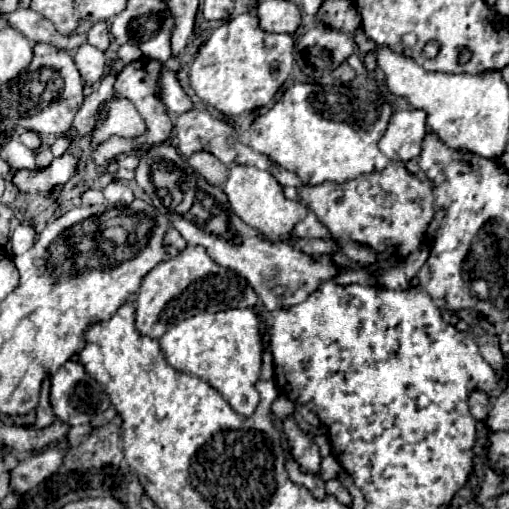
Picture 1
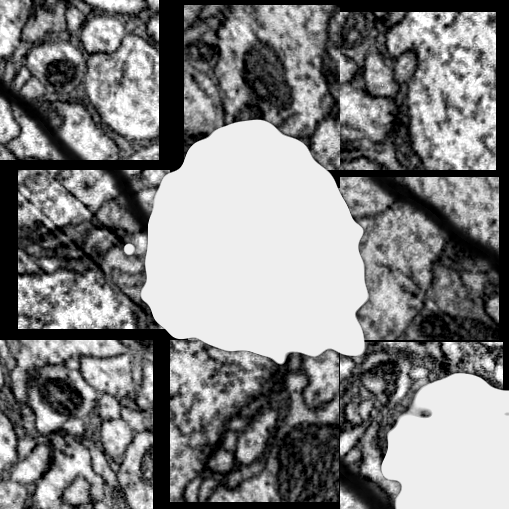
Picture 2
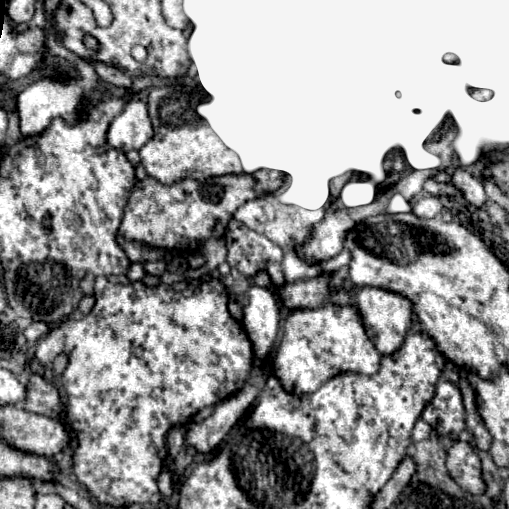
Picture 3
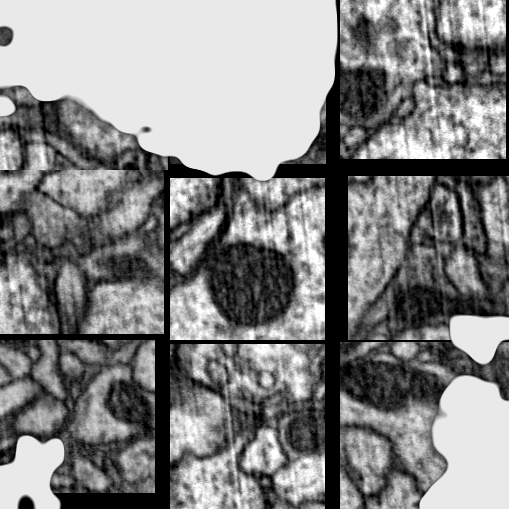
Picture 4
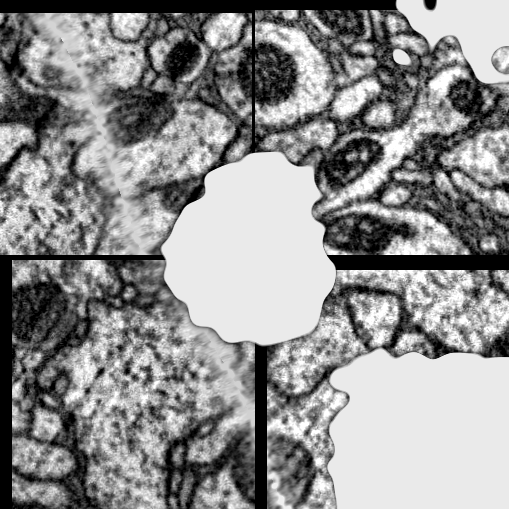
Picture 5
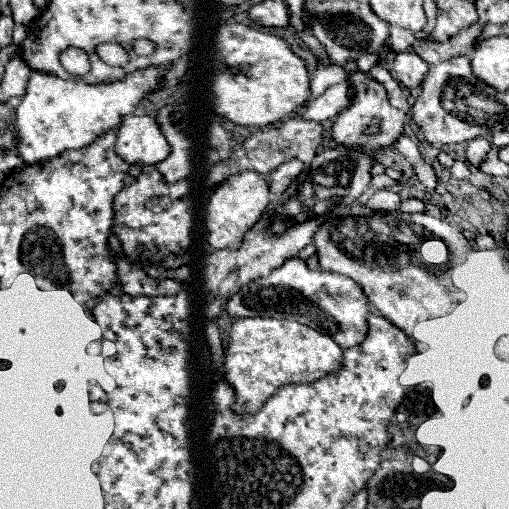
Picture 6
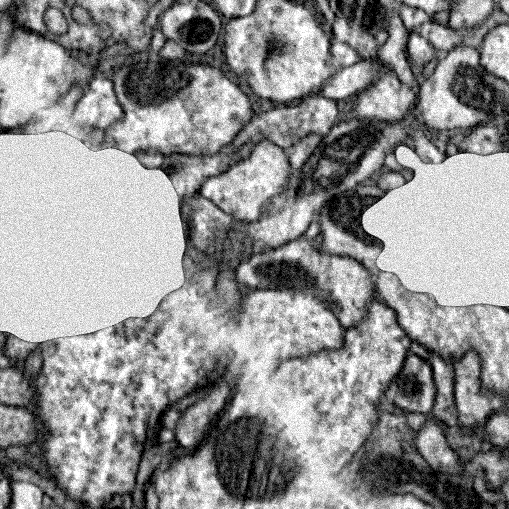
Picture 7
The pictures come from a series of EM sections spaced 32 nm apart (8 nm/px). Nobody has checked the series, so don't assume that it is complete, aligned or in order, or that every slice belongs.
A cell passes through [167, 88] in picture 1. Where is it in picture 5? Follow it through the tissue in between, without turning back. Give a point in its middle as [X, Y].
[349, 102]

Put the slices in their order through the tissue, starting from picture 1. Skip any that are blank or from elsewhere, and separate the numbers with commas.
1, 2, 6, 7, 4, 3, 5

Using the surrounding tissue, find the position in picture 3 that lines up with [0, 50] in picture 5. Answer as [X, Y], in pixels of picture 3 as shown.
[43, 14]

